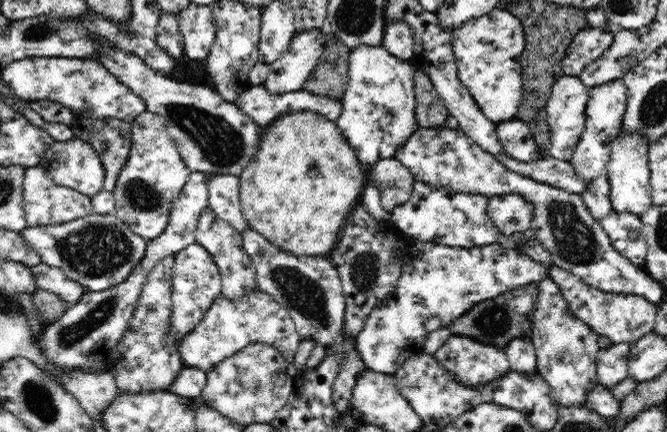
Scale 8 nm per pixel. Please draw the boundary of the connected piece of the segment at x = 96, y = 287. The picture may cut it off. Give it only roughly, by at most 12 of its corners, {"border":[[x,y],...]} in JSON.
{"border":[[112,214],[26,227],[41,263],[86,291],[122,284],[149,240]]}

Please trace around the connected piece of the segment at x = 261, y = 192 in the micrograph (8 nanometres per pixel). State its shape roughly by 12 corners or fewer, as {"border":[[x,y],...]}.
{"border":[[336,121],[262,127],[239,174],[250,228],[328,256],[368,177]]}

